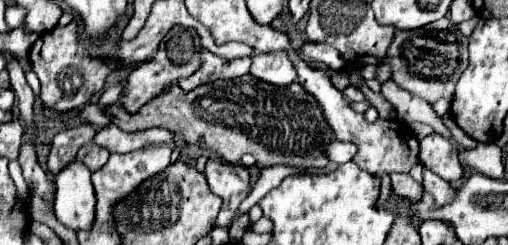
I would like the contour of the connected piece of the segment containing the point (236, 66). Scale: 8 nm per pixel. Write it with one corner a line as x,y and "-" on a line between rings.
208,49
202,51
202,69
198,73
182,79
178,85
184,91
196,89
198,85
204,85
206,81
216,81
216,79
234,79
242,77
244,73
250,71
252,57
236,57
236,59
224,59
220,55
210,53

